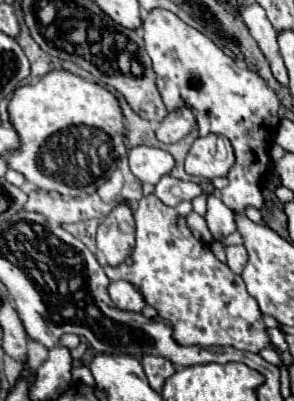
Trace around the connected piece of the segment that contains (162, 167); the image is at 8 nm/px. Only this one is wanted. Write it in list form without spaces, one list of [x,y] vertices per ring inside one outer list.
[[[141,145],[131,149],[129,165],[137,179],[141,179],[143,183],[155,185],[163,175],[171,173],[171,169],[175,167],[175,159],[163,149]]]

